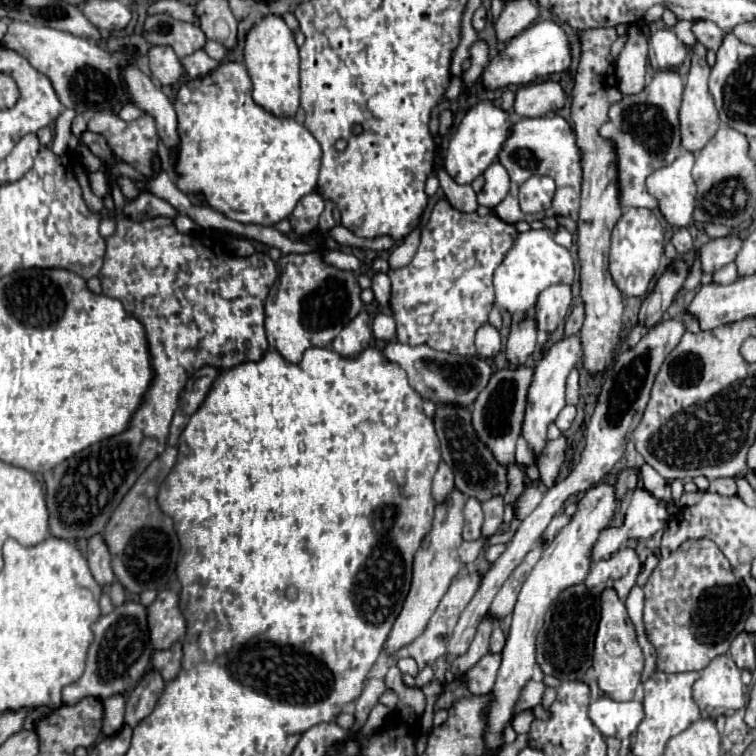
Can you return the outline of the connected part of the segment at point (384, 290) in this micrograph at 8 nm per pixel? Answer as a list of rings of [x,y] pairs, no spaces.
[[[376,273],[372,277],[372,291],[380,305],[388,305],[390,301],[390,279],[386,273]]]

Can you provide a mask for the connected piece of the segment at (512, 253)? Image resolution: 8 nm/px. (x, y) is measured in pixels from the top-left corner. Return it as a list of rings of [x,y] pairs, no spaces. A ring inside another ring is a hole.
[[[540,229],[540,231],[526,231],[520,233],[518,239],[514,241],[512,249],[506,253],[506,257],[502,259],[502,263],[498,265],[498,269],[494,271],[494,291],[496,291],[496,307],[506,309],[510,313],[526,313],[528,309],[532,309],[536,305],[538,295],[556,283],[566,283],[570,285],[574,281],[574,269],[572,269],[574,261],[568,253],[568,249],[564,249],[562,245],[558,245],[552,237],[552,233],[548,229]]]

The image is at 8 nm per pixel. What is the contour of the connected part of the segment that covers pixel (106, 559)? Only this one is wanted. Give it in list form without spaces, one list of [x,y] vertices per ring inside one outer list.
[[[94,535],[88,539],[86,555],[88,555],[88,563],[90,563],[90,571],[94,579],[100,585],[110,585],[114,581],[114,573],[110,567],[110,553],[102,535]]]

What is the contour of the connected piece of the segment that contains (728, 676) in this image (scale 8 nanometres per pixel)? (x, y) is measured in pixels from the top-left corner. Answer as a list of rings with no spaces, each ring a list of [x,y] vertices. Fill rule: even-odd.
[[[718,655],[702,669],[700,679],[692,687],[692,695],[704,719],[716,719],[746,705],[740,673],[730,655]]]

